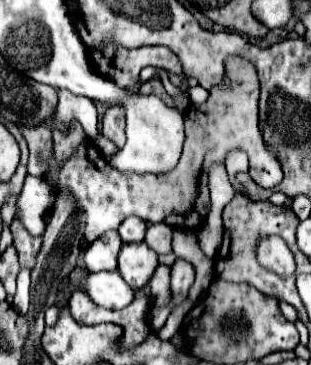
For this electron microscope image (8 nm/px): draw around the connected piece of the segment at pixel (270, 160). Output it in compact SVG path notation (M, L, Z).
M229 58L229 86L219 86L217 90L209 92L209 100L203 106L191 106L185 114L185 146L183 146L183 156L179 160L177 170L169 174L125 174L125 172L115 172L115 168L101 158L97 146L91 144L91 140L83 140L73 156L63 162L57 180L53 180L53 186L57 190L69 188L69 192L75 198L77 208L85 214L85 240L93 242L93 238L99 238L107 230L117 230L117 226L123 222L127 216L139 216L149 222L163 222L173 228L187 228L195 230L203 222L203 218L209 212L209 196L207 196L207 184L205 184L205 170L215 163L225 163L227 152L233 148L245 150L249 154L249 176L261 186L261 188L273 188L281 182L283 170L273 152L267 150L259 124L257 124L257 74L253 74L253 64L251 62L237 62L237 58Z

